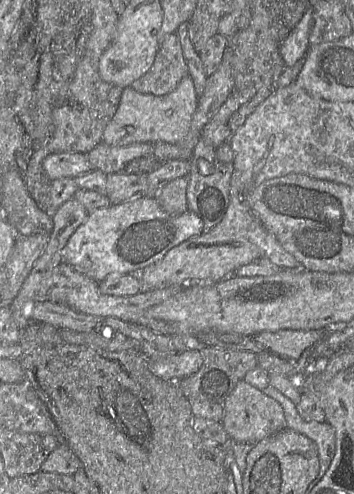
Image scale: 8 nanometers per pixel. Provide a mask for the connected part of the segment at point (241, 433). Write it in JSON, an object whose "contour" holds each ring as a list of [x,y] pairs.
{"contour":[[[244,379],[236,384],[223,406],[224,414],[221,422],[231,441],[255,445],[287,428],[284,411],[280,403]]]}

